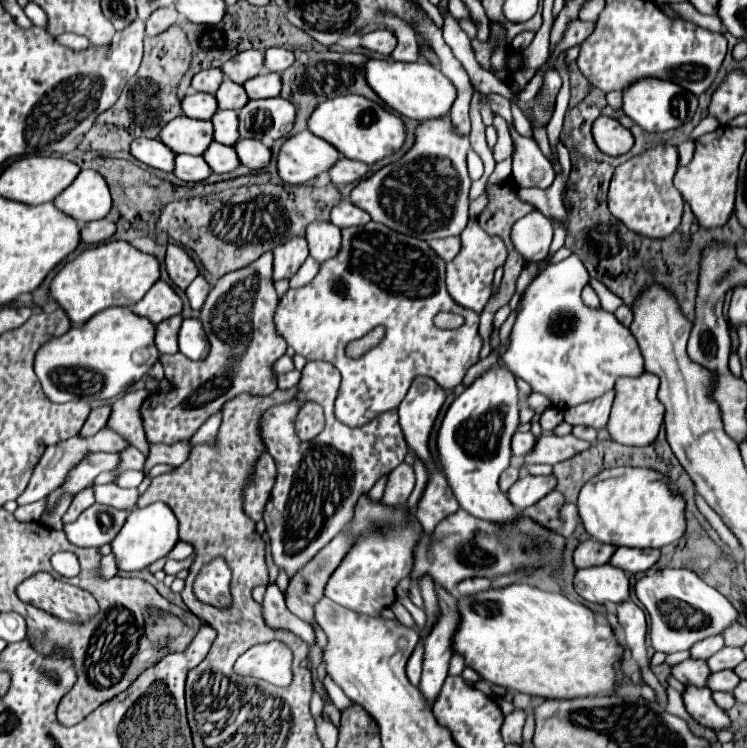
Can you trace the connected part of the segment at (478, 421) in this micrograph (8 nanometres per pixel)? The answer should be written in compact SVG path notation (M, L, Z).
M495 368L479 376L449 406L437 432L437 454L443 474L459 506L477 518L491 522L511 522L519 516L497 486L501 472L509 466L511 436L519 424L519 390L515 376L505 368Z

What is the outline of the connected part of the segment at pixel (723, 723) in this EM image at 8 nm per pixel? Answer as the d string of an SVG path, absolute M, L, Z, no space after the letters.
M687 688L683 694L687 712L701 724L711 730L731 730L731 720L727 712L719 710L719 706L711 698L709 688Z

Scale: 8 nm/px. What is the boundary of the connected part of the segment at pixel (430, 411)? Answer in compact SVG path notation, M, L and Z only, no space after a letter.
M417 376L399 404L399 424L405 432L405 440L409 448L433 470L429 462L429 448L427 438L433 428L433 422L445 402L447 392L431 378Z

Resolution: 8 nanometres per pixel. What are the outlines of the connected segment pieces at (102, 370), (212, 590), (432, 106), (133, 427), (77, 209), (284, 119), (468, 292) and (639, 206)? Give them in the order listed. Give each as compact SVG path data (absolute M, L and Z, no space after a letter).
M107 308L87 320L87 324L73 326L67 334L43 344L35 356L35 374L43 386L43 392L53 402L111 400L127 392L137 380L145 378L159 356L161 354L155 346L155 324L149 318L139 316L129 308Z
M215 558L199 572L193 586L195 596L207 604L223 608L231 602L229 582L231 582L231 570L227 568L223 558Z
M371 58L367 62L367 82L381 96L381 100L387 102L397 114L419 122L443 118L445 114L449 114L457 98L457 88L453 86L453 82L447 76L443 76L439 68L421 60L405 64Z
M131 390L123 398L113 402L111 416L107 420L107 426L111 432L123 436L129 444L133 444L137 450L141 450L145 456L149 456L143 420L141 420L141 404L149 396L147 390Z
M81 170L75 184L55 198L55 206L77 222L101 220L111 212L113 200L107 182L95 170Z
M277 96L267 100L249 100L239 112L241 138L257 138L271 146L277 138L287 136L295 124L295 106Z
M469 220L461 234L461 252L447 264L447 290L451 298L463 308L481 312L493 292L493 272L505 262L505 258L507 250L503 240L497 236L487 236L475 220Z
M661 144L657 148L645 150L639 156L629 158L627 162L615 168L609 186L609 212L623 222L631 232L637 232L647 238L667 238L681 224L683 198L673 186L673 176L677 170L677 148Z

